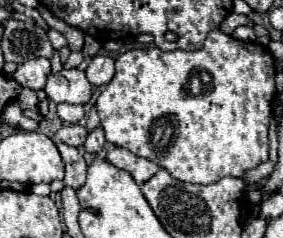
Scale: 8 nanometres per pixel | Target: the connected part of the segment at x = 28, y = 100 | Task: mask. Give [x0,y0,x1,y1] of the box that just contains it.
[17,87,41,114]

